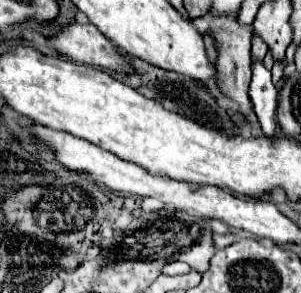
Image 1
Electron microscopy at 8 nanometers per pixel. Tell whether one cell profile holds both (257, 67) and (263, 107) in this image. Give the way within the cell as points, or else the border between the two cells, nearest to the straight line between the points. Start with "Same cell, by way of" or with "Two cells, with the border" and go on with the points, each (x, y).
Same cell, by way of (256, 93)

